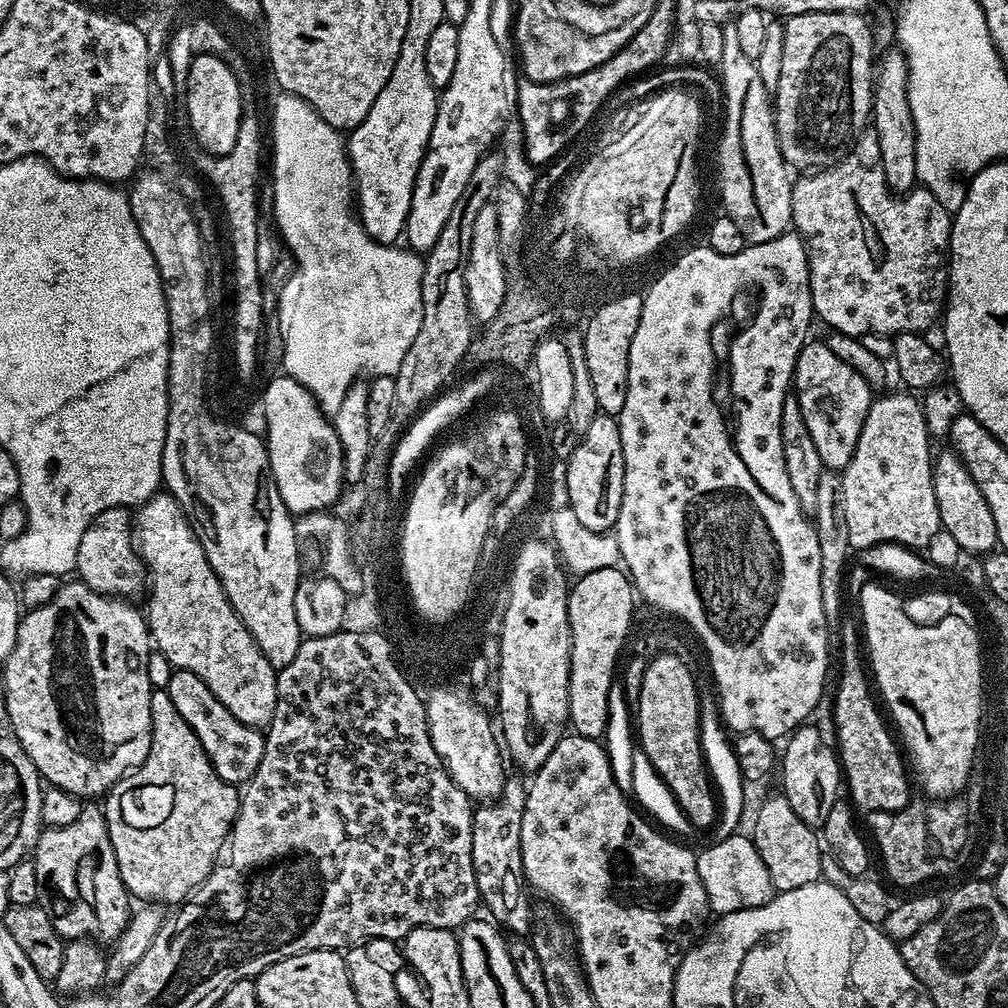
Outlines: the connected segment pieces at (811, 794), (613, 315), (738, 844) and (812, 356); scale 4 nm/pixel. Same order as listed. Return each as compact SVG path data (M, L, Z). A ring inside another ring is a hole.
M801 726L787 737L783 745L782 759L778 764L778 774L784 783L782 794L790 802L794 814L806 822L806 826L820 830L823 829L830 810L842 796L842 765L837 753L824 741L824 736L816 728ZM841 792L841 796L840 796Z
M625 291L616 295L602 307L595 309L588 320L588 329L583 329L586 367L597 399L599 411L606 416L619 417L622 406L626 406L626 386L630 386L630 342L634 342L634 330L638 330L638 318L642 318L643 295Z
M733 834L725 840L716 840L709 848L699 849L696 857L698 878L702 878L702 886L706 886L709 909L716 914L761 908L774 895L766 862L758 858L758 850L751 839L747 835L740 835Z
M809 342L804 345L796 359L794 394L802 406L802 418L806 418L810 438L814 438L814 446L818 446L818 455L822 457L825 469L842 470L850 462L854 454L854 446L858 446L858 434L864 425L868 407L872 405L874 399L873 389L868 387L862 374L846 366L846 362L842 362L842 358L838 358L838 354L834 354L834 350L830 350L827 343Z

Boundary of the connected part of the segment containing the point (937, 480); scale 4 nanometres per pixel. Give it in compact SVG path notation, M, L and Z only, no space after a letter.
M951 450L937 451L932 466L932 481L934 482L934 498L938 502L940 527L943 531L954 534L961 553L977 558L993 551L997 547L998 530L994 526L994 514L990 514L990 505L978 490L978 482L970 478L970 470Z

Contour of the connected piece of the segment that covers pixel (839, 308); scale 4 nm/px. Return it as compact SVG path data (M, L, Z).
M868 126L856 138L852 151L843 160L832 165L830 168L822 168L813 171L811 174L804 174L801 180L797 179L792 185L792 223L795 229L804 240L804 246L808 250L808 269L810 270L810 294L812 295L812 311L815 319L820 320L834 332L841 332L847 336L858 336L868 338L871 332L877 332L880 336L892 338L897 333L915 332L923 334L927 328L933 327L941 319L948 299L948 262L950 253L948 243L952 237L953 213L949 212L930 190L923 186L917 186L907 194L897 194L888 188L884 180L882 170L882 150L878 150L878 134L875 128Z

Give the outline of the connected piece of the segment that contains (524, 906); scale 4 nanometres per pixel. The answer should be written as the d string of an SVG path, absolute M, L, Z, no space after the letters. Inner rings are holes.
M505 779L502 794L494 802L481 803L472 814L472 857L478 894L483 907L488 907L487 915L497 925L505 929L508 927L512 934L527 933L534 919L534 907L528 901L529 889L524 879L520 845L520 827L527 793L525 781Z

